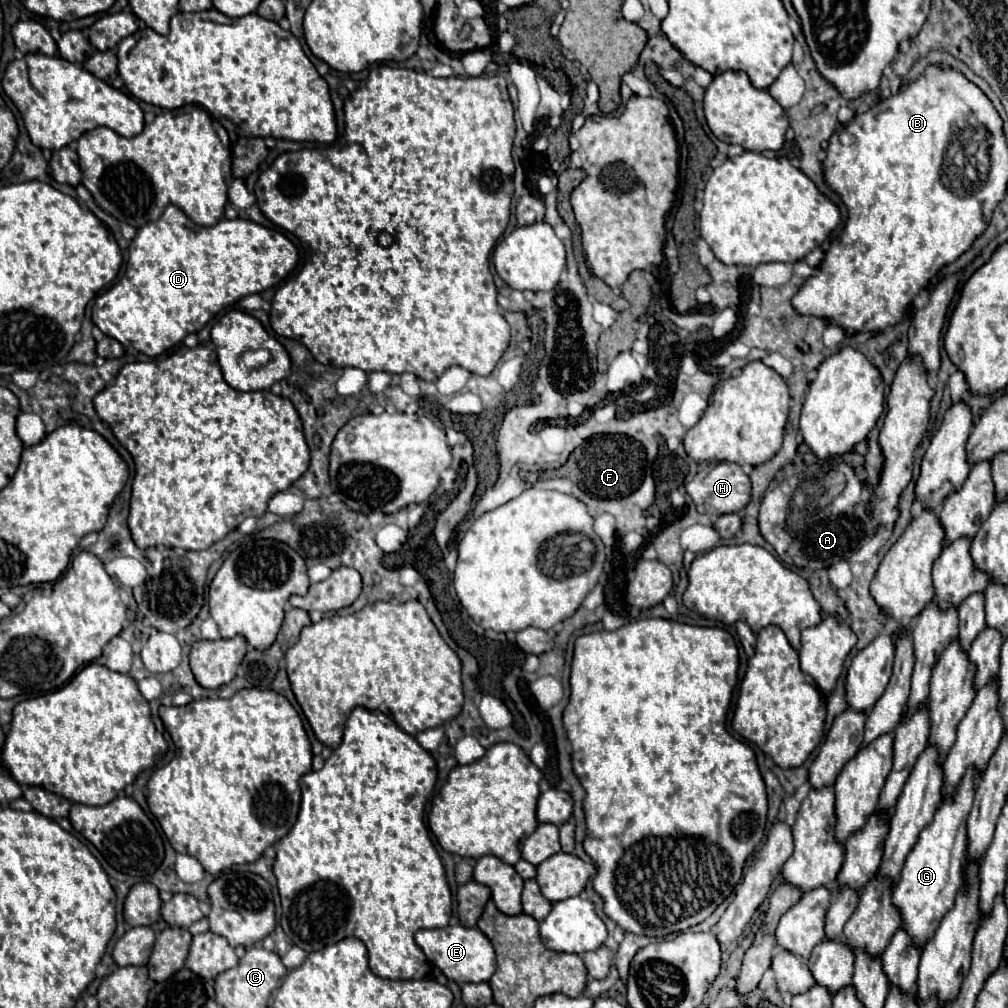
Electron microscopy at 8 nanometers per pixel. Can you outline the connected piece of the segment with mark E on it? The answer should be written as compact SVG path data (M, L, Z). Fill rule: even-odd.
M445 926L437 930L419 930L415 934L417 944L423 948L425 956L443 970L449 980L455 982L487 982L495 970L495 948L491 940L477 928L465 926Z

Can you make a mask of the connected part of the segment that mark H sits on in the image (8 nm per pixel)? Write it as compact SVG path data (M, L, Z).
M711 462L703 470L697 472L697 476L685 486L687 494L693 498L697 510L707 516L721 516L729 512L739 512L747 506L751 498L751 480L741 470L739 464L733 462Z

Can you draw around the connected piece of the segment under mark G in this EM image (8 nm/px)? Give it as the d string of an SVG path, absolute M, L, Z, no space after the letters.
M967 770L957 792L947 798L935 812L933 822L921 832L919 842L911 850L905 868L901 872L901 882L897 884L891 902L899 910L901 928L909 934L913 946L923 948L929 938L933 938L943 916L953 908L955 896L963 882L963 862L967 852L967 830L965 822L975 796L975 770Z

